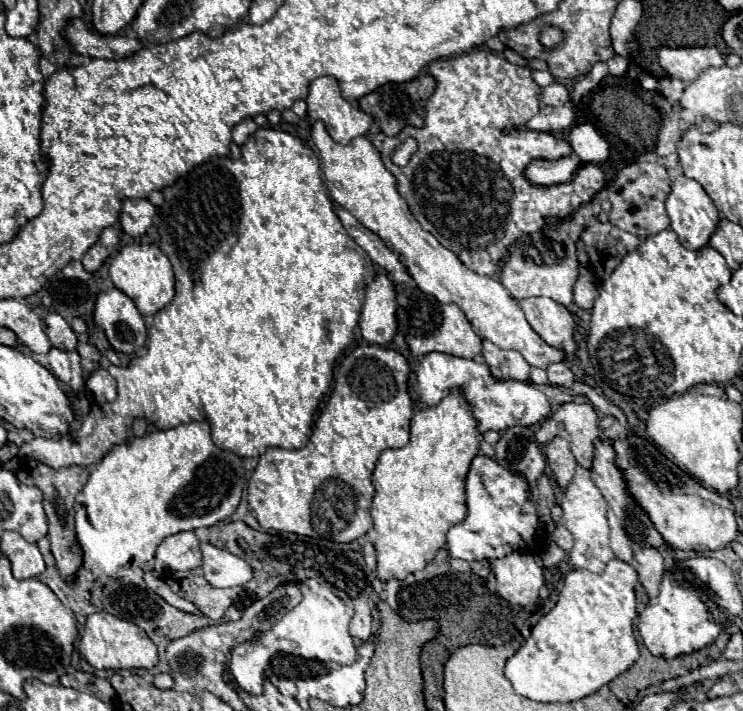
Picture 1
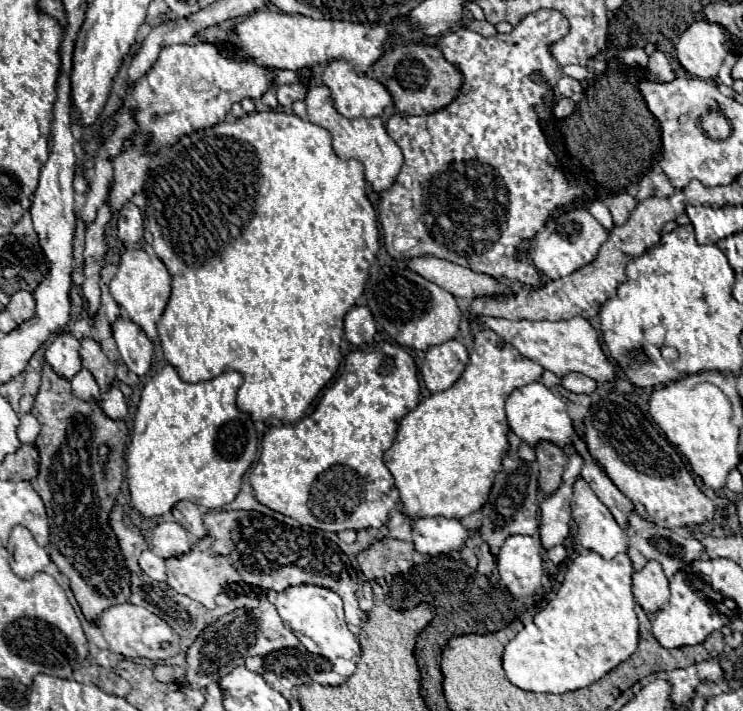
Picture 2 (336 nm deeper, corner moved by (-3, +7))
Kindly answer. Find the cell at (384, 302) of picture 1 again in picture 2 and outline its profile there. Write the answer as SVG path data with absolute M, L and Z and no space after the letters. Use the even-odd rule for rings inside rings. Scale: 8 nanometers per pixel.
M353 307L345 315L345 337L353 345L369 343L375 333L377 333L377 325L369 307Z

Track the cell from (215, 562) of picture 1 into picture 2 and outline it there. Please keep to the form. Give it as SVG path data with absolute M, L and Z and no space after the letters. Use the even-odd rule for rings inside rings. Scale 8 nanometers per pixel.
M177 503L173 507L173 517L177 523L181 523L195 539L203 539L207 535L207 529L203 525L203 515L199 511L199 507L195 507L193 503Z

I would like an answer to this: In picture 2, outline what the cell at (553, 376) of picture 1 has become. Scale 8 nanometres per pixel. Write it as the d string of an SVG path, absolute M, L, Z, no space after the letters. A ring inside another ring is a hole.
M567 373L563 377L563 387L571 393L593 393L597 383L591 377L585 377L581 373Z

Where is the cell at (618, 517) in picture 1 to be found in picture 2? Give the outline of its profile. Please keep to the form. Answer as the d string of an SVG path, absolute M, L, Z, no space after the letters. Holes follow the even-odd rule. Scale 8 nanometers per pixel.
M637 513L629 515L629 527L627 527L627 535L629 535L629 557L633 561L633 567L639 571L649 559L655 559L661 563L663 571L667 577L675 575L675 571L687 567L687 563L693 563L695 559L699 559L703 555L703 545L693 539L693 537L683 537L671 529L663 529L657 527L649 521L645 521L643 517L639 517Z

